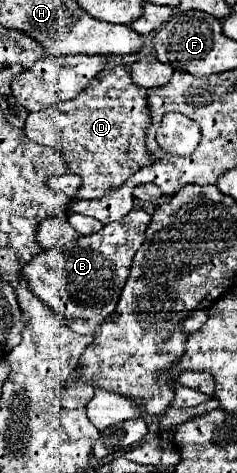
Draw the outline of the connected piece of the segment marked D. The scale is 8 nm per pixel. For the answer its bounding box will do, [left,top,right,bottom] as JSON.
[25,64,151,200]

